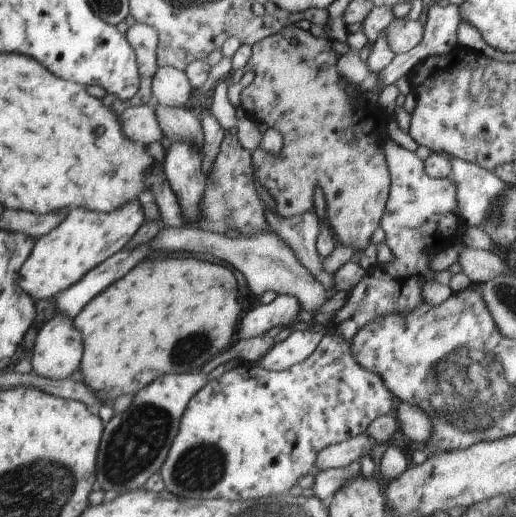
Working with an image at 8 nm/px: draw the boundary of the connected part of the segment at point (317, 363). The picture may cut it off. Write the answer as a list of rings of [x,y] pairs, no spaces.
[[[390,137],[385,138],[383,151],[389,166],[390,192],[380,228],[385,233],[393,262],[384,264],[382,270],[371,268],[366,271],[351,291],[346,304],[334,314],[317,350],[307,360],[281,371],[242,363],[221,378],[211,380],[189,400],[167,460],[161,466],[161,476],[169,492],[181,498],[217,496],[229,500],[257,500],[265,496],[284,495],[295,484],[299,484],[299,478],[310,474],[321,450],[364,434],[373,420],[391,412],[393,392],[385,386],[381,376],[368,372],[353,358],[351,342],[357,332],[375,318],[385,314],[407,314],[424,301],[424,284],[437,273],[429,268],[433,256],[461,240],[461,232],[465,231],[467,225],[457,206],[457,186],[449,178],[431,178],[425,172],[423,160],[414,152],[397,145]]]

